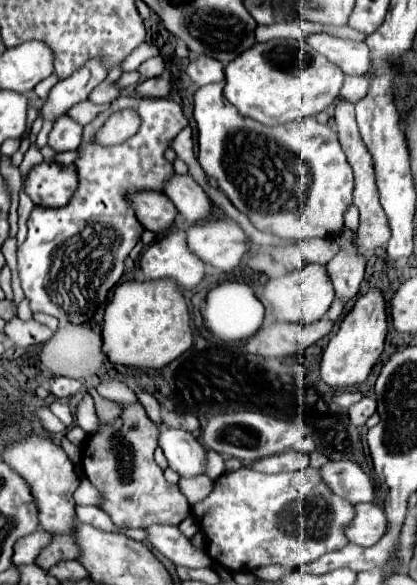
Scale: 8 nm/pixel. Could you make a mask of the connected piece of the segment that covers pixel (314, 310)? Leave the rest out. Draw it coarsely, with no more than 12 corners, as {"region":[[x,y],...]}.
{"region":[[307,263],[269,279],[279,321],[305,325],[327,313],[335,291],[327,267]]}

